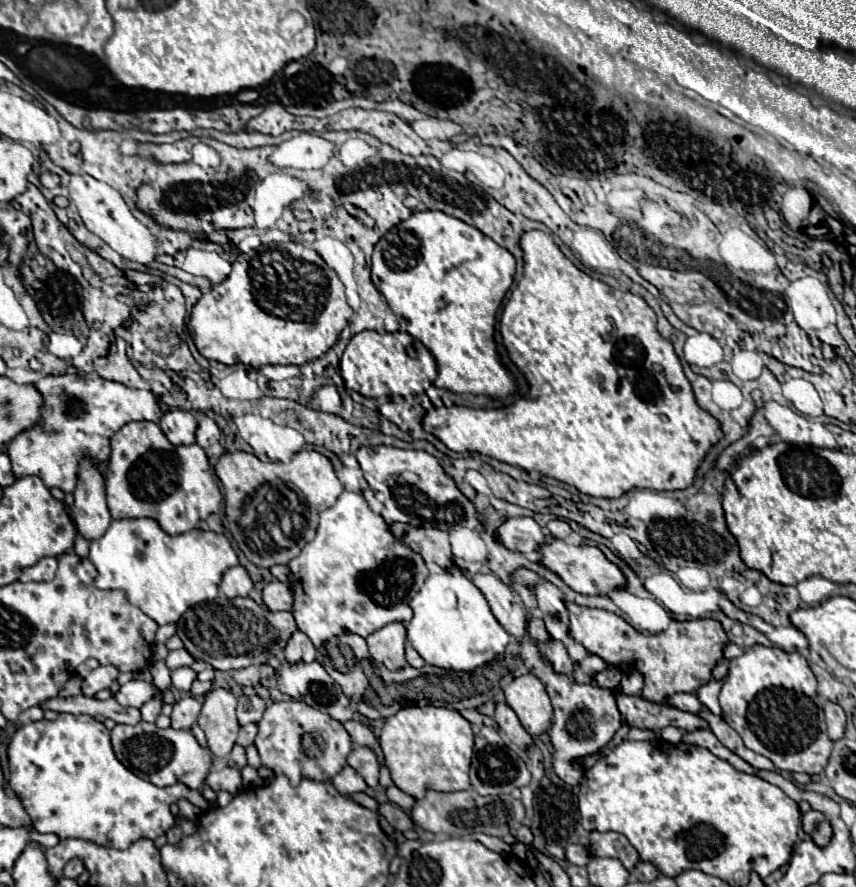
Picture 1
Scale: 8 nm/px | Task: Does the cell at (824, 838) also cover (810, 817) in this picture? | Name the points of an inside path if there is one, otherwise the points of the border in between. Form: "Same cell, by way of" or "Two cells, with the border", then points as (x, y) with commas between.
Two cells, with the border (809, 836), (814, 832), (816, 826), (818, 826), (819, 823), (822, 823), (826, 820)

